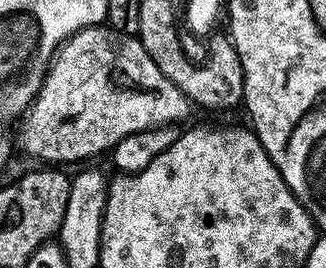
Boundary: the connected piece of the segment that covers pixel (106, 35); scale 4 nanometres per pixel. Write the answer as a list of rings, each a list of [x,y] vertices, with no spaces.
[[[91,26],[81,28],[73,36],[67,36],[62,41],[58,51],[54,53],[43,85],[40,86],[39,92],[34,96],[34,100],[28,104],[24,115],[21,117],[21,120],[23,119],[22,129],[19,130],[18,136],[16,132],[16,144],[19,149],[22,147],[32,159],[42,160],[38,162],[41,162],[43,165],[67,166],[66,164],[74,164],[77,160],[90,160],[93,156],[100,155],[101,152],[109,153],[121,140],[128,138],[128,134],[136,134],[149,128],[181,125],[181,120],[189,118],[190,111],[192,111],[192,105],[189,98],[171,80],[164,78],[164,74],[160,74],[160,66],[156,66],[156,62],[152,62],[152,58],[148,58],[148,50],[144,50],[144,46],[140,43],[137,36],[125,36],[115,32],[109,26]]]

